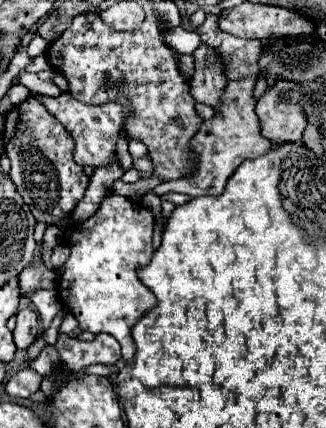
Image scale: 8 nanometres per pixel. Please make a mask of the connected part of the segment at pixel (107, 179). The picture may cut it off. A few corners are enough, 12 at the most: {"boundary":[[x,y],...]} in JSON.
{"boundary":[[121,166],[95,168],[93,184],[99,184],[109,194],[113,182],[121,178]]}

